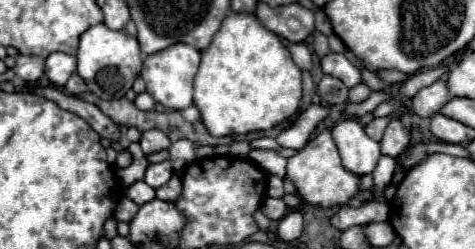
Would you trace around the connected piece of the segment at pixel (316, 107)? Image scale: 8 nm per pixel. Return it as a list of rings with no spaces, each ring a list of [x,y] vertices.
[[[310,104],[298,118],[296,122],[282,130],[280,136],[276,138],[276,142],[282,146],[282,148],[294,148],[294,150],[300,150],[306,146],[306,142],[310,140],[310,136],[316,132],[318,124],[330,114],[330,108],[324,108],[322,104]]]

